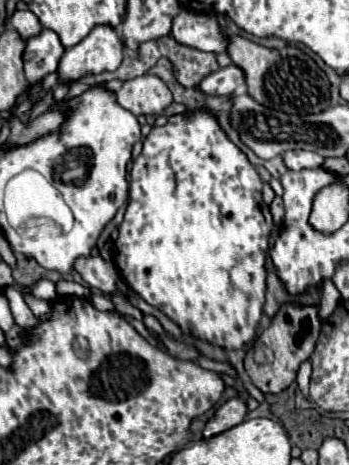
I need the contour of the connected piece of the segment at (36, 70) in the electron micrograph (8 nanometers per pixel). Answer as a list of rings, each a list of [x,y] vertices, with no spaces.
[[[43,29],[43,33],[39,33],[37,37],[31,37],[23,53],[27,81],[33,85],[41,81],[47,73],[57,71],[57,65],[63,53],[65,53],[65,47],[61,45],[55,31]]]

